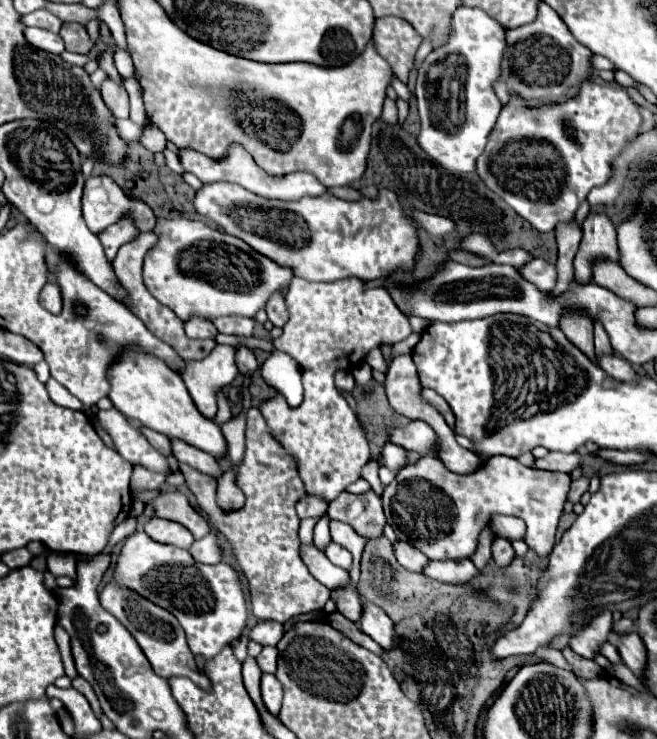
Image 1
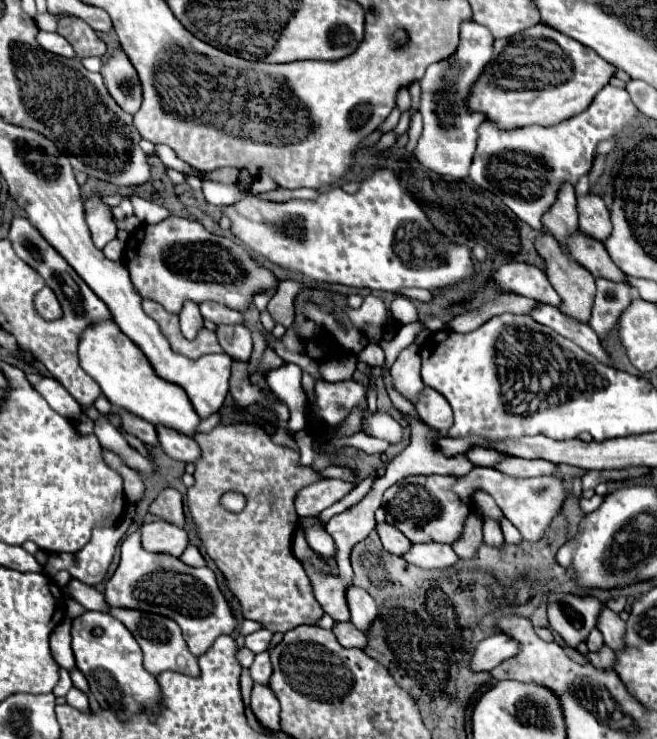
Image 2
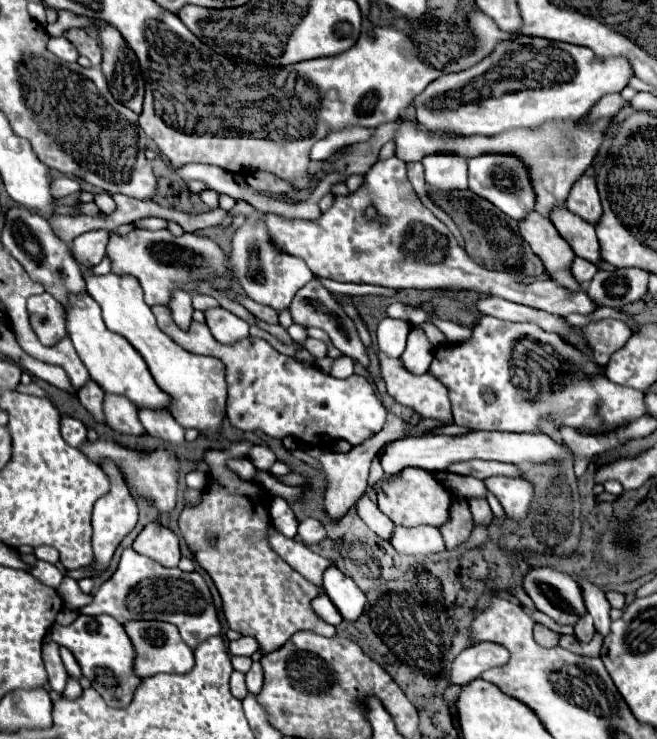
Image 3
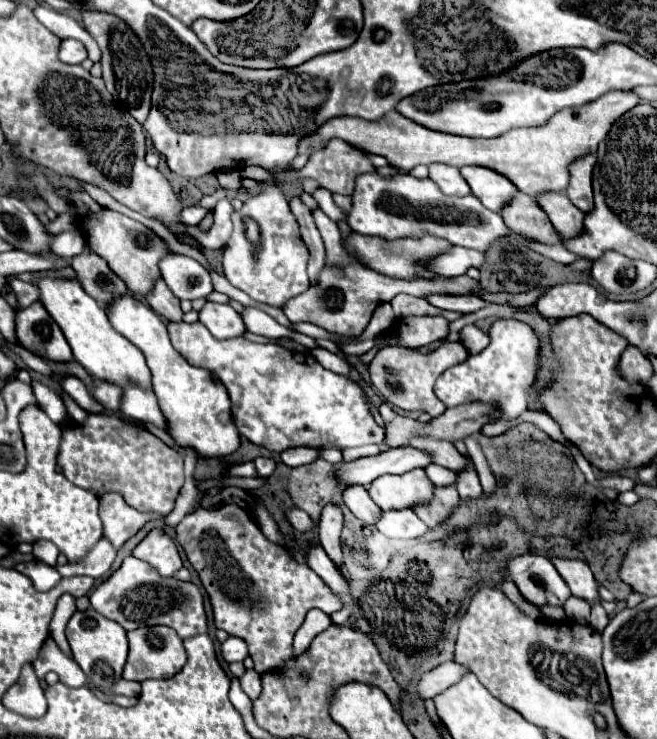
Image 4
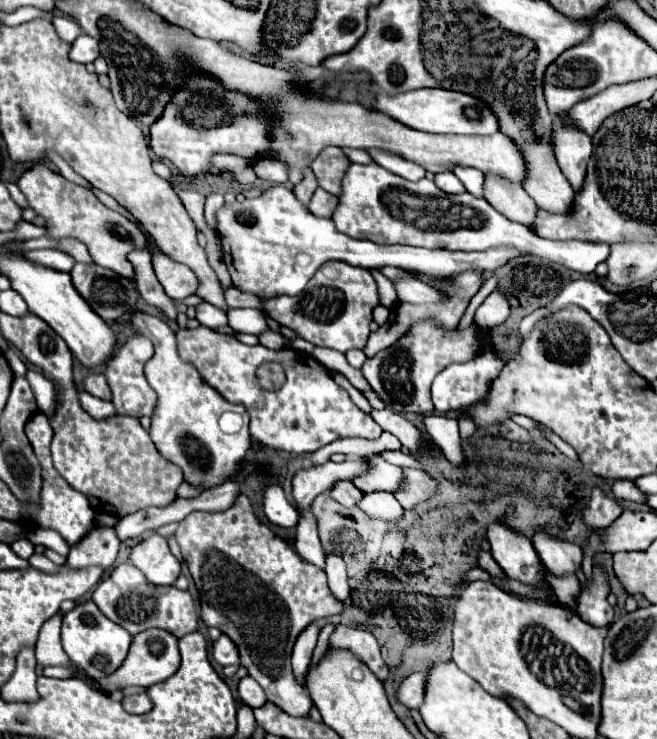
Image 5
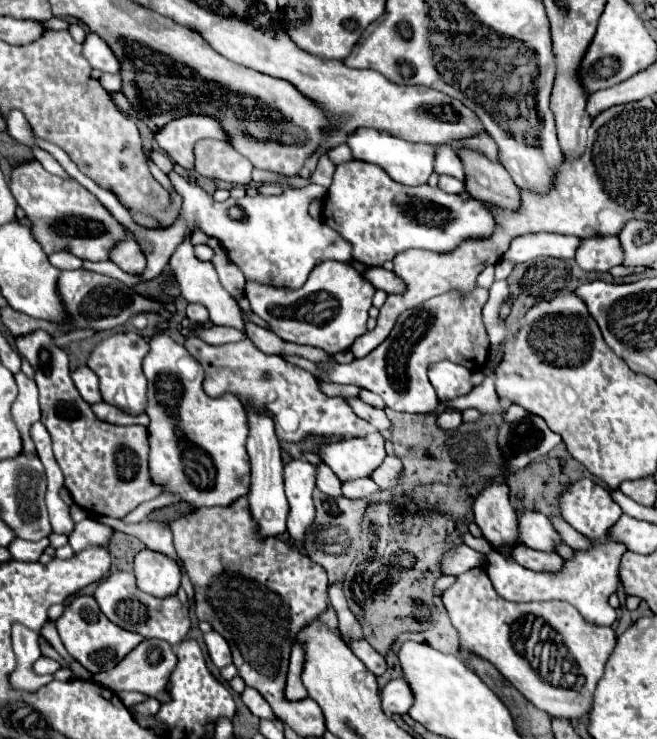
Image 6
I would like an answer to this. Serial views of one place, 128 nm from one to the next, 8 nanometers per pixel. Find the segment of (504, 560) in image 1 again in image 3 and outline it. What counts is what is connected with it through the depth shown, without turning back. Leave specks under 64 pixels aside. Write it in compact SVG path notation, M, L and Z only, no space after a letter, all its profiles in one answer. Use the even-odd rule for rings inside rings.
M468 498L468 506L472 512L472 518L476 524L488 524L492 518L492 510L486 502L486 498Z

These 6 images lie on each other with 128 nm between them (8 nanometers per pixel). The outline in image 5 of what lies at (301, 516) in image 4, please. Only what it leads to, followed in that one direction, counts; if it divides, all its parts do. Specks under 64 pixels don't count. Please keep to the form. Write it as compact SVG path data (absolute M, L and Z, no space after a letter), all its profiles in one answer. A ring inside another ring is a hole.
M268 484L262 492L262 508L266 518L280 526L280 528L292 528L296 526L298 520L298 512L296 508L286 500L282 486L278 484Z

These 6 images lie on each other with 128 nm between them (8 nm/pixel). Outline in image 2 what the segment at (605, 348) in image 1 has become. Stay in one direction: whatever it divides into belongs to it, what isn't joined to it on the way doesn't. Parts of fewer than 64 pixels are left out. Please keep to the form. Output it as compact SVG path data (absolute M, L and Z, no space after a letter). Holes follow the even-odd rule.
M596 278L596 296L588 324L594 328L598 336L604 336L614 328L620 314L632 302L632 296L632 288L626 282Z

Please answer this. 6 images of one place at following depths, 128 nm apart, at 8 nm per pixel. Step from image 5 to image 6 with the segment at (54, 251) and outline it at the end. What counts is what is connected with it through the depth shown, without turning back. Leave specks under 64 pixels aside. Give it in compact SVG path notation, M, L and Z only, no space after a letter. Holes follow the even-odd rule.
M56 252L50 256L50 262L58 268L58 270L78 270L82 268L82 262L80 258L68 254L68 252Z

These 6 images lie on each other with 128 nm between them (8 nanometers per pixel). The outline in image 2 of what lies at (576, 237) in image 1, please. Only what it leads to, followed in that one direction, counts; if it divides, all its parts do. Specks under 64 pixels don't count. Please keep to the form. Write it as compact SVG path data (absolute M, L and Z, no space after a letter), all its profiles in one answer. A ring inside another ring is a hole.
M564 184L558 190L556 202L552 208L542 216L542 226L560 240L562 246L566 246L566 238L570 232L578 228L578 214L576 214L576 196L574 196L574 186Z

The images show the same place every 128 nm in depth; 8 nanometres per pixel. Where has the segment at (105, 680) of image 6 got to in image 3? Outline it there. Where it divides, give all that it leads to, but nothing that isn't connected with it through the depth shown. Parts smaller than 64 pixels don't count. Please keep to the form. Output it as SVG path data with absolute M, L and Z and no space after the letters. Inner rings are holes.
M128 622L128 626L124 626L134 650L136 650L136 658L134 658L134 674L138 678L150 678L162 672L170 672L170 674L186 674L194 668L194 652L192 648L180 638L178 628L174 624L168 622Z

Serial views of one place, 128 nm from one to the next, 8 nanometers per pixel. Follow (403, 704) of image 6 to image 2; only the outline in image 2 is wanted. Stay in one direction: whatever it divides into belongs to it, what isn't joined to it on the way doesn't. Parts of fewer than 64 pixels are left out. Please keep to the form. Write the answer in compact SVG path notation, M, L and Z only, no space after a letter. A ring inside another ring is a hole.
M494 634L482 642L476 644L472 658L470 658L470 670L472 672L490 672L500 662L512 658L520 650L520 644L504 634Z

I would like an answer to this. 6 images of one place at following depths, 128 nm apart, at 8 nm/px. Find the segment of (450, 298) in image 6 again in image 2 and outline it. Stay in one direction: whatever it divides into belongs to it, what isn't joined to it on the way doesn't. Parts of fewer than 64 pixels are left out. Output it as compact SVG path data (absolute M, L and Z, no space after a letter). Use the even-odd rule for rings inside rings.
M424 386L424 390L414 398L414 404L416 404L420 418L428 426L442 430L442 432L446 432L452 426L452 408L448 400L440 396L440 392L436 392L434 388Z

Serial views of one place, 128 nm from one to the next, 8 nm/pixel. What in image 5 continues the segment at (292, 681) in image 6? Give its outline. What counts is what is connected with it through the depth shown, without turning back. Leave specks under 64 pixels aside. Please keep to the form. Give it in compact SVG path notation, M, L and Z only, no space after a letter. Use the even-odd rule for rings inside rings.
M310 624L296 640L294 644L294 652L292 652L292 668L294 668L294 678L300 686L304 686L304 676L308 672L310 660L312 660L312 652L318 640L318 628L314 624Z

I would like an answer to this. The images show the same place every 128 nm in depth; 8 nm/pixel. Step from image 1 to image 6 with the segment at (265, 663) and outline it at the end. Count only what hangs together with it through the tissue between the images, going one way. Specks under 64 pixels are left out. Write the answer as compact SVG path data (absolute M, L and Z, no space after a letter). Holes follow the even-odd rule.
M246 688L242 692L242 702L248 706L248 710L258 716L258 718L264 718L264 720L272 720L272 718L278 718L272 708L268 706L268 702L254 690L254 688Z

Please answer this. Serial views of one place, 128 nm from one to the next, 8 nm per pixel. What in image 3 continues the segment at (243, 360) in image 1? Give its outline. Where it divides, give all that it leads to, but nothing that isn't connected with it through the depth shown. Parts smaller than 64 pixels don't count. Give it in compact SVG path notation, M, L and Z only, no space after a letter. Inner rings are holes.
M222 306L206 310L204 316L206 316L206 326L210 328L212 336L220 344L234 344L236 340L242 340L248 336L248 330L250 330L248 322L244 322L236 314L224 310Z

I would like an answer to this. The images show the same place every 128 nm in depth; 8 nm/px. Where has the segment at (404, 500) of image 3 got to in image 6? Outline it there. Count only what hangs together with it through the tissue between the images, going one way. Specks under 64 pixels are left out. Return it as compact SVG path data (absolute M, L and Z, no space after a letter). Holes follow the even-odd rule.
M378 432L366 434L362 438L338 440L330 444L318 446L316 454L324 464L332 468L332 472L340 480L354 480L362 476L370 476L376 466L382 464L386 452L382 446L382 438L376 438Z

